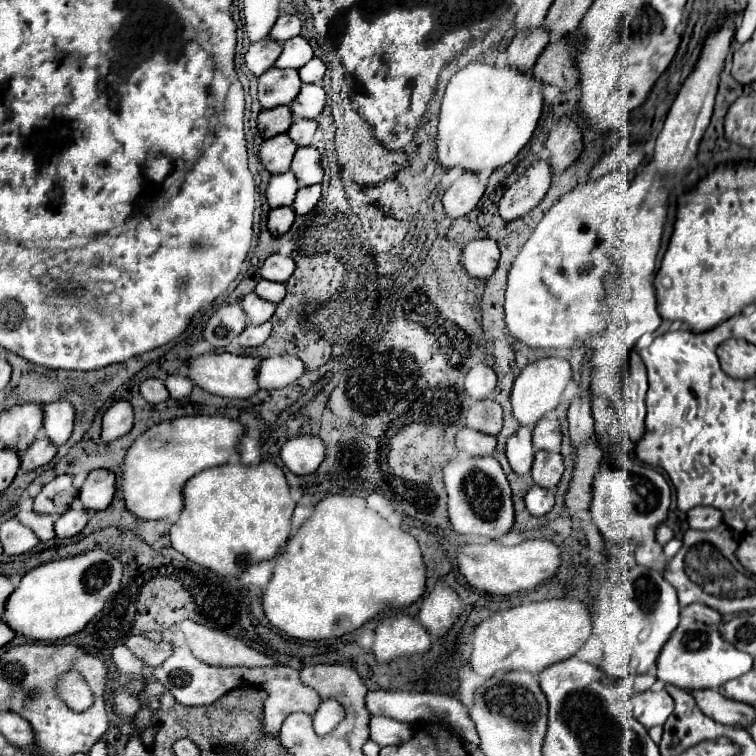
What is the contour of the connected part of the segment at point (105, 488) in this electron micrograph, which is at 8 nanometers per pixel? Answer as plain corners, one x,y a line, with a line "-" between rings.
92,470
80,488
80,502
86,510
106,510
116,494
116,476
108,470

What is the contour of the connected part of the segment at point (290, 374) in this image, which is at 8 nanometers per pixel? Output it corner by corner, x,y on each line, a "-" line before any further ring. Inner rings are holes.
272,356
264,358
258,368
258,384
264,390
280,390
290,386
306,372
304,362
296,356

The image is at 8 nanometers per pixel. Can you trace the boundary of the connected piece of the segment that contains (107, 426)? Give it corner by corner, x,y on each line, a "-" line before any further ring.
126,400
114,402
102,418
102,442
108,444
128,434
132,430
132,422
134,422
134,414
132,414
130,402

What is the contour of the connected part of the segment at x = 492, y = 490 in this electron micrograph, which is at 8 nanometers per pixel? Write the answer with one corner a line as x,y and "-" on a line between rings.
494,456
450,460
444,466
444,486
448,492
448,518
458,534
500,538
512,528
514,524
512,492

